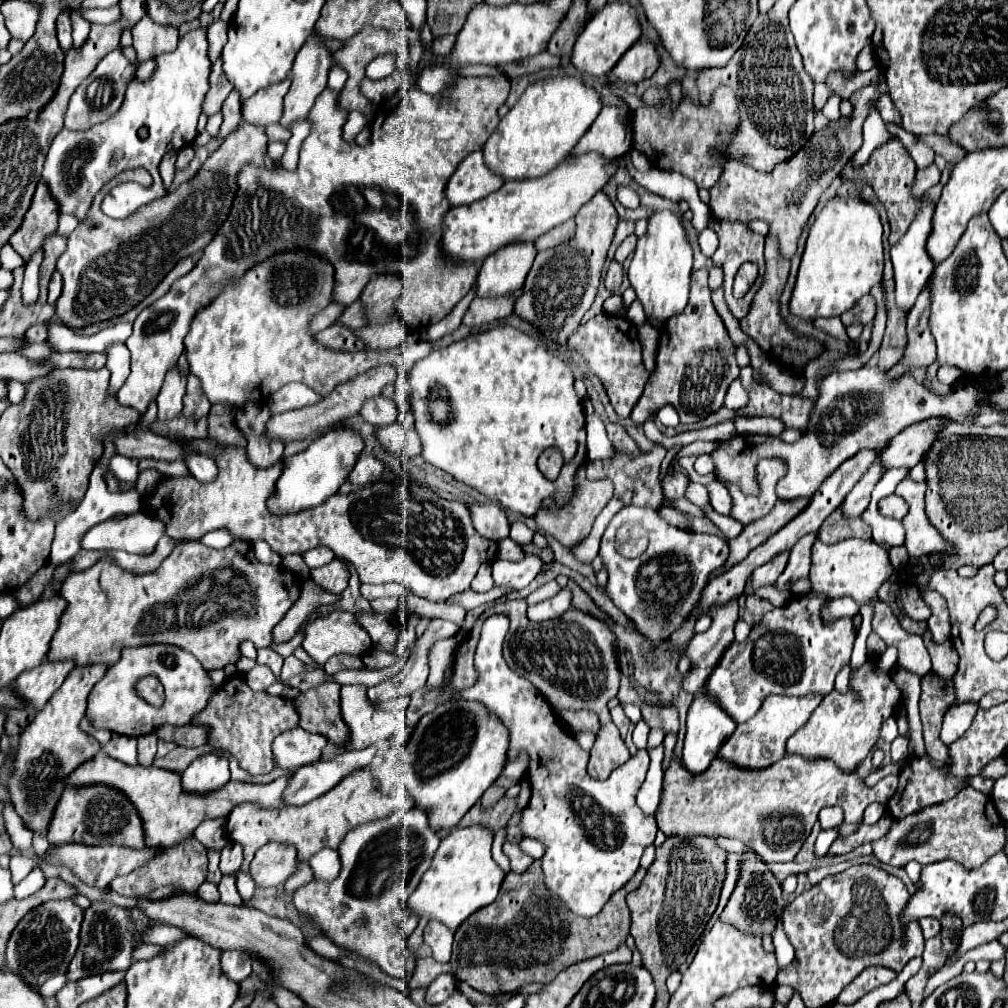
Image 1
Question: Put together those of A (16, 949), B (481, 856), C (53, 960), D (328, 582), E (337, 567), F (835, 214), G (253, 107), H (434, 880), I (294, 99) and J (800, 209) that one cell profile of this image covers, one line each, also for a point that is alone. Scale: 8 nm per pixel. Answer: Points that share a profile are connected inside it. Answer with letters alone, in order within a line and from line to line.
A C
B H
D E
F
G
I
J

